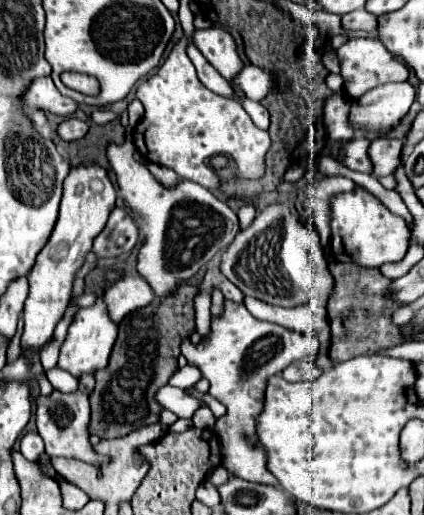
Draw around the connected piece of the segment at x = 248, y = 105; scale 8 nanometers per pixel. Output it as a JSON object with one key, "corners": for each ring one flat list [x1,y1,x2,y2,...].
{"corners":[[247,97,239,98,247,113,251,116,254,124,260,129,268,130,270,125,270,115,267,109,259,102,255,102]]}

